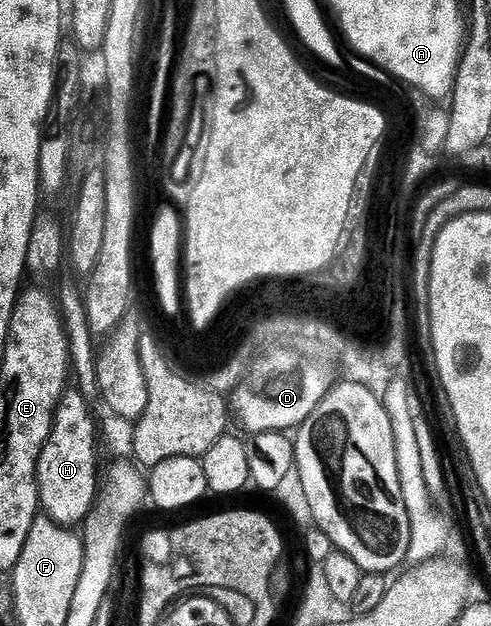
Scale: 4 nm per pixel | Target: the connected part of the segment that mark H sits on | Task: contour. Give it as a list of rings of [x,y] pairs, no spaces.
[[[76,389],[64,392],[56,408],[52,432],[38,461],[36,480],[40,486],[40,506],[43,514],[63,527],[75,528],[83,524],[96,503],[98,475],[92,472],[92,462],[98,456],[98,430],[91,406]]]

